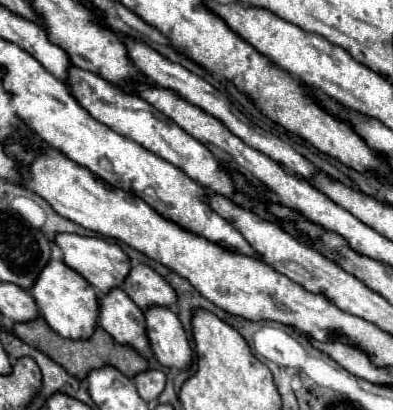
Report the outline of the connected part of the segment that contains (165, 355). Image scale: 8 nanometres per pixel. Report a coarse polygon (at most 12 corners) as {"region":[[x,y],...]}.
{"region":[[145,310],[155,358],[187,370],[193,350],[177,314]]}

